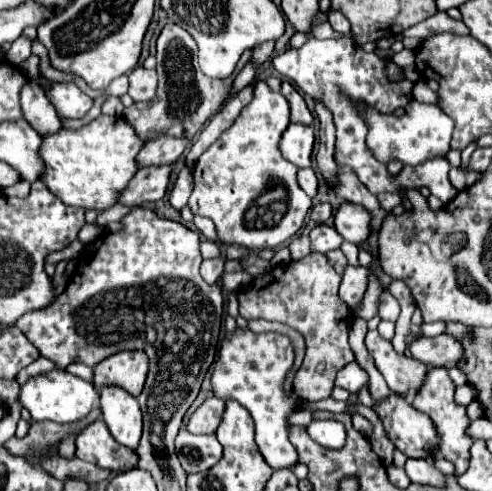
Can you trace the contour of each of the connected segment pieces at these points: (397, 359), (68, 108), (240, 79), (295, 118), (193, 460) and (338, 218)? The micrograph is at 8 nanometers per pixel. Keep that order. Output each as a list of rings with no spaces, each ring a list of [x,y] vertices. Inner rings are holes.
[[[368,331],[366,347],[388,387],[398,395],[408,395],[412,399],[426,379],[428,365],[422,365],[422,361],[412,359],[406,353],[398,353],[390,341],[378,335],[378,331]]]
[[[56,83],[50,91],[50,101],[58,115],[68,119],[82,119],[94,105],[94,101],[74,83]]]
[[[248,61],[246,67],[236,75],[236,81],[234,81],[234,87],[232,87],[232,95],[238,93],[240,89],[244,89],[246,85],[250,85],[254,79],[256,79],[256,65],[252,61]]]
[[[282,79],[282,89],[280,91],[290,101],[290,121],[292,123],[302,123],[302,125],[312,125],[314,123],[312,113],[308,111],[302,95],[296,91],[296,87],[288,79]]]
[[[180,429],[176,437],[176,453],[186,473],[208,471],[222,459],[222,445],[216,435],[194,435]]]
[[[340,203],[334,211],[336,231],[350,243],[364,243],[370,235],[370,213],[362,205]]]

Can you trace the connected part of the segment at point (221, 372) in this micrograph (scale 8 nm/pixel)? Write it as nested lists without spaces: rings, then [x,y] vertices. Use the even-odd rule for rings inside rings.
[[[250,329],[226,335],[218,359],[212,373],[212,389],[214,395],[220,399],[236,399],[244,405],[256,425],[256,445],[266,459],[266,463],[278,469],[292,469],[298,463],[298,455],[294,445],[288,441],[288,423],[286,417],[298,409],[300,401],[296,395],[286,397],[282,391],[282,381],[292,367],[294,361],[294,347],[286,335],[280,333],[252,333]],[[278,409],[278,415],[276,415]],[[282,413],[282,415],[280,415]]]

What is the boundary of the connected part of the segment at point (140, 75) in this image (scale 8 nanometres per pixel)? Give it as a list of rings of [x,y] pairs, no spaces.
[[[136,67],[128,75],[128,79],[130,79],[128,95],[134,101],[150,101],[156,95],[156,89],[158,89],[156,71],[150,71],[150,69],[144,69],[144,67]]]

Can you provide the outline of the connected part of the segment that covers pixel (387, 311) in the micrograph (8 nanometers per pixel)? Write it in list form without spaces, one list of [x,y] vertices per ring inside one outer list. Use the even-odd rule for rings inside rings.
[[[384,291],[380,295],[380,303],[378,303],[378,317],[384,319],[384,321],[396,321],[398,319],[398,313],[400,313],[398,301],[390,293]]]

